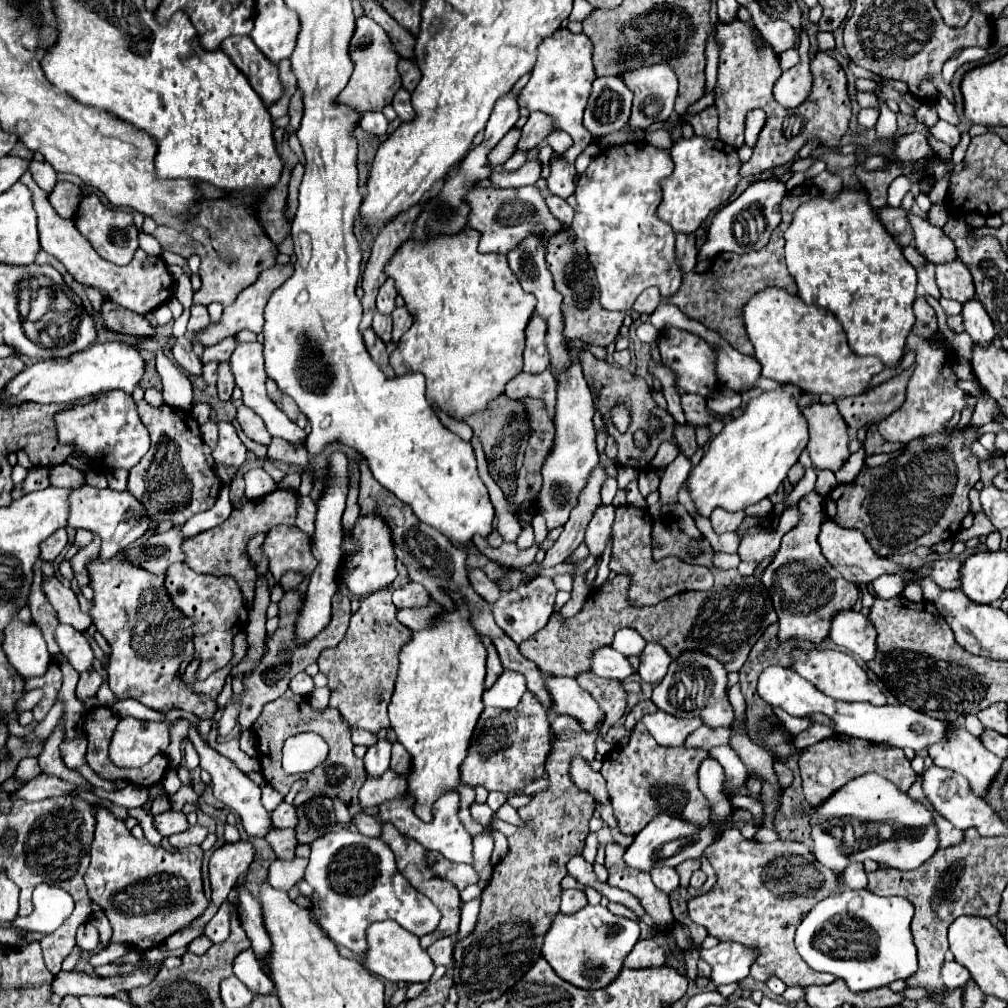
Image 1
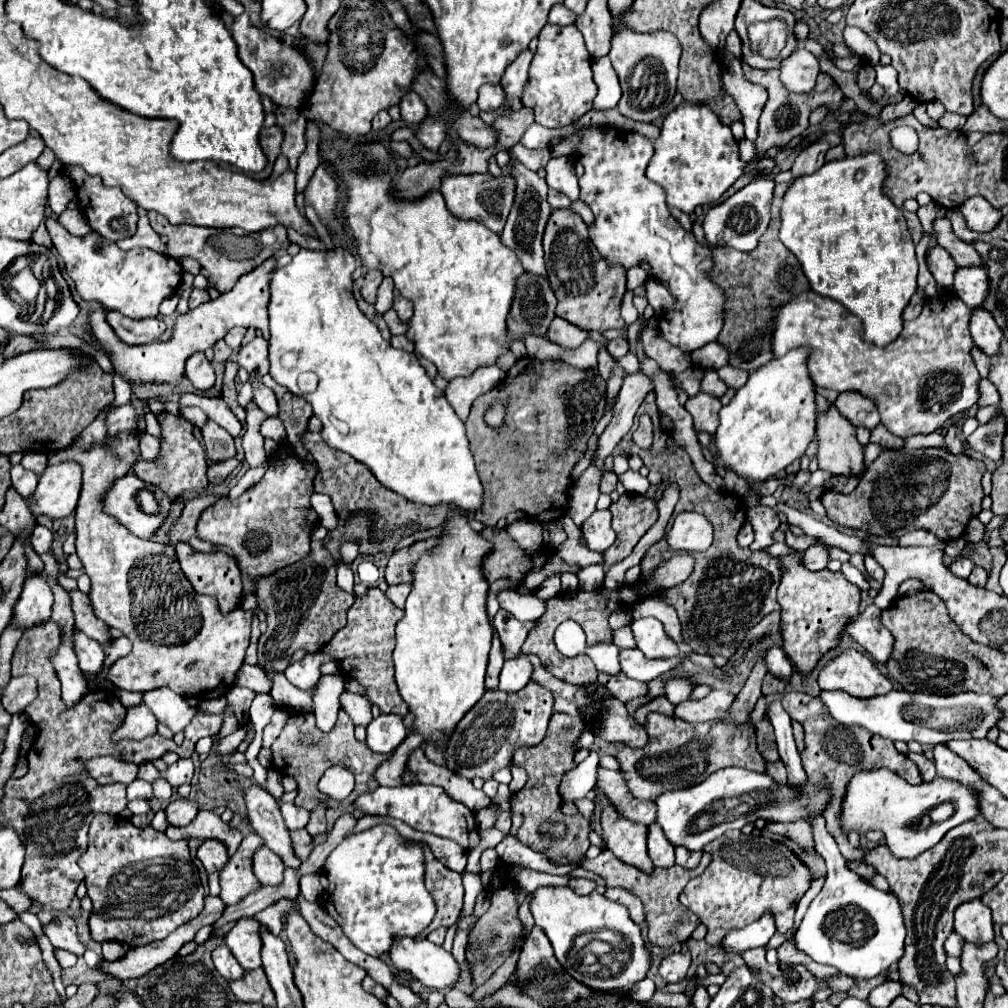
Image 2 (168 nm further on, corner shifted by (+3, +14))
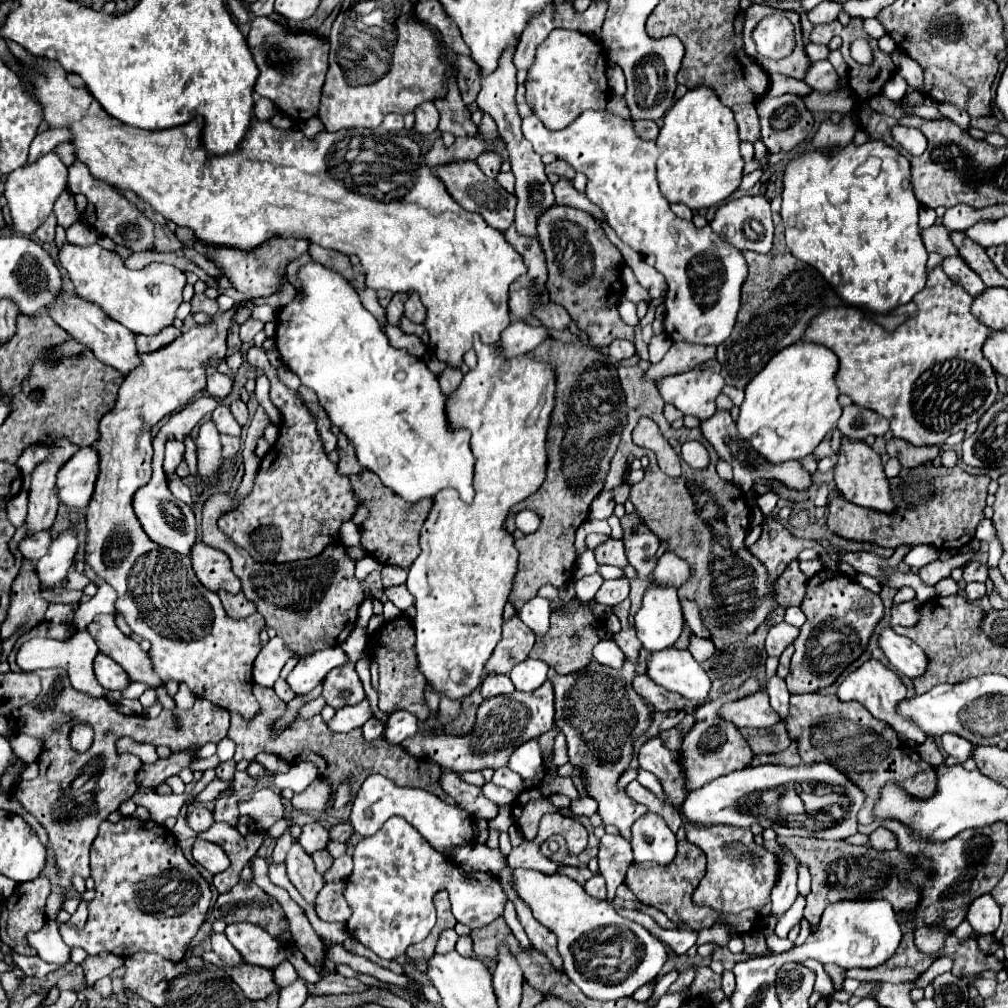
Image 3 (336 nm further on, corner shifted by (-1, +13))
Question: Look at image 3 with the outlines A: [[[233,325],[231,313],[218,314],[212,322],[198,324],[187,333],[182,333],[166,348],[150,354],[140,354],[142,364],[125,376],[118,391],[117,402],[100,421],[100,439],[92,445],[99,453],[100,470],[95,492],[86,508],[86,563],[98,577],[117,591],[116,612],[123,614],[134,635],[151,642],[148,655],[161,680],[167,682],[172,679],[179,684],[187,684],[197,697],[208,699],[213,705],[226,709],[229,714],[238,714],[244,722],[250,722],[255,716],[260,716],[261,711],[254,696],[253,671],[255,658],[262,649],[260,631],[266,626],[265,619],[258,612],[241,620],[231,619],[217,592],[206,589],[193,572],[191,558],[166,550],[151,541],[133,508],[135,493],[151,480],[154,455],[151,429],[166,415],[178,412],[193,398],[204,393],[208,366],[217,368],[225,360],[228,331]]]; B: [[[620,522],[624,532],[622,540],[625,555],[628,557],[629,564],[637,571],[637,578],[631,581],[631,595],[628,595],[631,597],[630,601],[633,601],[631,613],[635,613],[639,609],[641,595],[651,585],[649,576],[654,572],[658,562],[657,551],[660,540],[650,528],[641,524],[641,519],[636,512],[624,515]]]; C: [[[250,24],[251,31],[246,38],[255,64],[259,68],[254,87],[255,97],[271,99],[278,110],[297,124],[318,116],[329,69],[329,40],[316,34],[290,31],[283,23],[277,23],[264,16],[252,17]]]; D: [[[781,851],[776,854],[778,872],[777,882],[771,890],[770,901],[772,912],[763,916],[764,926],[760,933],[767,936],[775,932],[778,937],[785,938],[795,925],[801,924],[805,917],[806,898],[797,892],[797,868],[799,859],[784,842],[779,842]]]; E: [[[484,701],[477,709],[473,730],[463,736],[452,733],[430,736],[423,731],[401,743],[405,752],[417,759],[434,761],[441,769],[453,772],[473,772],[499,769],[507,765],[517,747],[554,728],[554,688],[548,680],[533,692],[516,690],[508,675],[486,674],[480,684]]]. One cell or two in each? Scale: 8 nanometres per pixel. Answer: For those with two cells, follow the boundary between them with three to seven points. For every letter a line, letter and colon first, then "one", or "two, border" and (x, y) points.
A: one
B: one
C: one
D: two, border (797, 893), (794, 901), (776, 921), (774, 931)
E: two, border (515, 689), (512, 693), (499, 694), (484, 699)

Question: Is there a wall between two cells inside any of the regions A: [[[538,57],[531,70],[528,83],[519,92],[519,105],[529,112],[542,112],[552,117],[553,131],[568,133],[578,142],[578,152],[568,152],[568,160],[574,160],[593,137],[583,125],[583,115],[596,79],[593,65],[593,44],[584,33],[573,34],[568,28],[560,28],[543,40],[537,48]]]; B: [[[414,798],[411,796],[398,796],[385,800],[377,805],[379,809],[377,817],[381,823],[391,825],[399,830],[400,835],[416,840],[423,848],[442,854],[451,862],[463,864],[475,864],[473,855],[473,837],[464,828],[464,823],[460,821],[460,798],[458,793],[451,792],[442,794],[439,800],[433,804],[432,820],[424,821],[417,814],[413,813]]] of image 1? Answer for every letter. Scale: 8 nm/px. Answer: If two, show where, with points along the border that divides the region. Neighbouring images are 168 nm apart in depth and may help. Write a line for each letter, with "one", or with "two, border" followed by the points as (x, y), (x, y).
A: one
B: one

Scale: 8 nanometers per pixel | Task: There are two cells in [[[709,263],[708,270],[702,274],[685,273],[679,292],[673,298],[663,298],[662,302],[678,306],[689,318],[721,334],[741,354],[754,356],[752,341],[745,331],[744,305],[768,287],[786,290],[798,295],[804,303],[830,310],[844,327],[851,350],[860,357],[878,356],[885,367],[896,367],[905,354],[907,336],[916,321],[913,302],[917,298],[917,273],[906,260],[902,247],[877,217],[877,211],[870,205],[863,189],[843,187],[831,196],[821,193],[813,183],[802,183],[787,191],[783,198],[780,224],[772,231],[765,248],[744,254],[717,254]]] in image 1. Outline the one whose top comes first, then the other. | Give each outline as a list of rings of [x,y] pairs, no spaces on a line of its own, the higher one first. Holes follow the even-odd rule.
[[[802,183],[793,190],[787,191],[781,202],[780,224],[772,231],[770,241],[765,248],[744,254],[717,254],[709,260],[710,266],[706,272],[702,274],[695,271],[685,273],[679,292],[673,298],[663,298],[662,302],[678,306],[682,313],[689,318],[693,318],[707,326],[709,330],[721,334],[721,337],[724,337],[732,348],[741,354],[754,356],[752,341],[745,331],[744,305],[749,299],[752,299],[753,295],[768,287],[779,288],[797,295],[798,287],[785,262],[785,233],[792,223],[796,208],[804,202],[812,201],[819,195],[821,192],[813,183]]]
[[[843,187],[835,195],[821,193],[796,208],[785,233],[785,262],[804,303],[830,310],[844,327],[849,346],[860,357],[878,356],[885,367],[896,367],[905,354],[907,336],[916,317],[913,302],[917,298],[917,273],[906,260],[903,249],[885,229],[870,205],[863,189]]]

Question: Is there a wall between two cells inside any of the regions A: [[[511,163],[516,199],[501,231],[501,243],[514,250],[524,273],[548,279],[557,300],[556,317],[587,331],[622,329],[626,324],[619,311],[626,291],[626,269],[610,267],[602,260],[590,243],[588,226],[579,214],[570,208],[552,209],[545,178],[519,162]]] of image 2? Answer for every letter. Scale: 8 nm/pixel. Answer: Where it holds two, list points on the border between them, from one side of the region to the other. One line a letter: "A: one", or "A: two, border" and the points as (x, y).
A: two, border (552, 209), (541, 237), (544, 265), (548, 278)

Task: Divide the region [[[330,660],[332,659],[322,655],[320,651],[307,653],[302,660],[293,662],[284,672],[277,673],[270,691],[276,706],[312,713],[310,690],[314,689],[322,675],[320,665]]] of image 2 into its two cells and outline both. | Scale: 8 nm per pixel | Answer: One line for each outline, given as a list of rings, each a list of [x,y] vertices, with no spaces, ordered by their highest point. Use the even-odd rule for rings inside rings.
[[[320,651],[307,653],[302,660],[288,665],[283,673],[290,684],[300,688],[300,690],[310,691],[314,689],[315,684],[322,675],[319,671],[320,665],[330,660],[332,659],[322,655]]]
[[[283,672],[275,675],[270,695],[279,708],[312,713],[312,693],[290,684]]]

